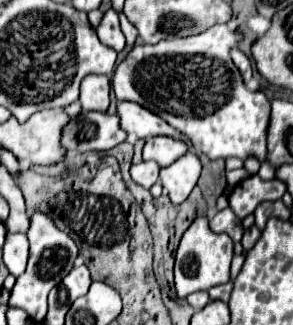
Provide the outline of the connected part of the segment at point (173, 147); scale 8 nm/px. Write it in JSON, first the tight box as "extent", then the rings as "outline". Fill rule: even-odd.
{"extent":[144,136,188,166],"outline":[[[152,136],[146,140],[144,146],[144,160],[154,160],[160,166],[168,166],[178,160],[188,150],[182,138],[172,136]]]}

